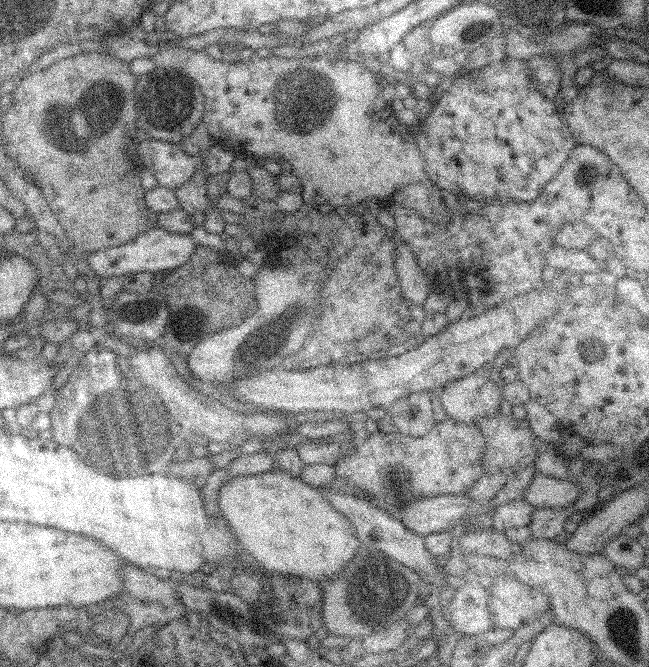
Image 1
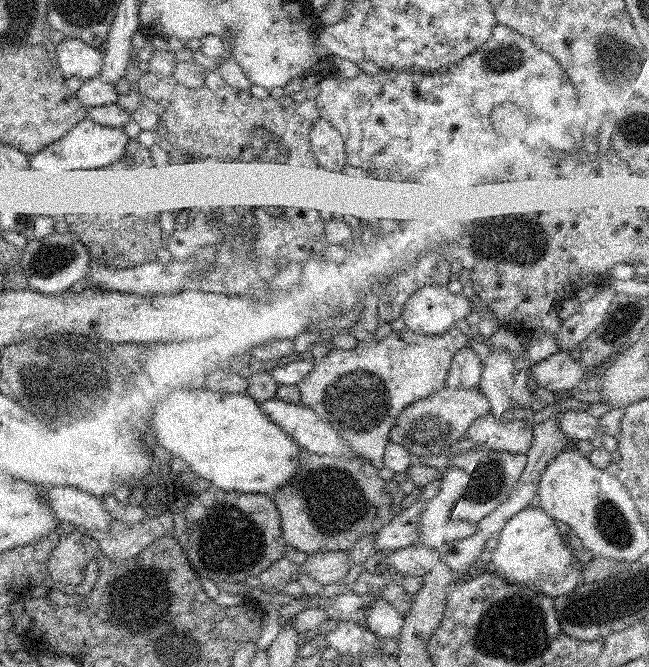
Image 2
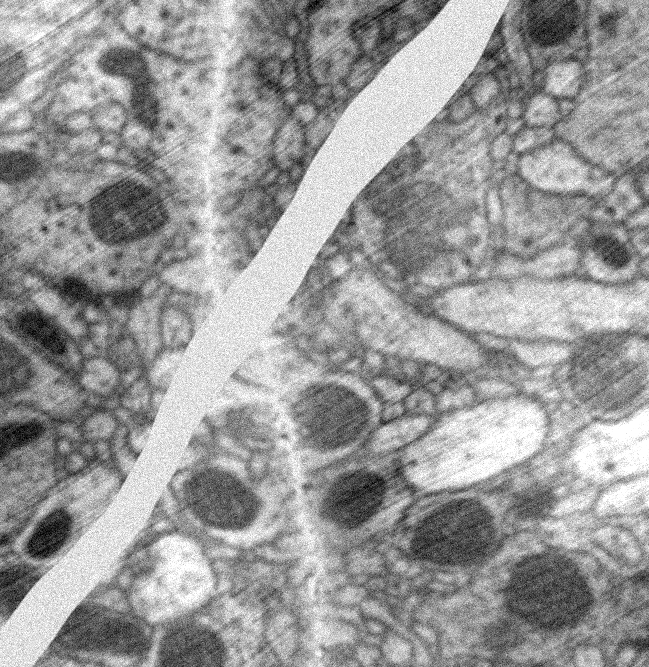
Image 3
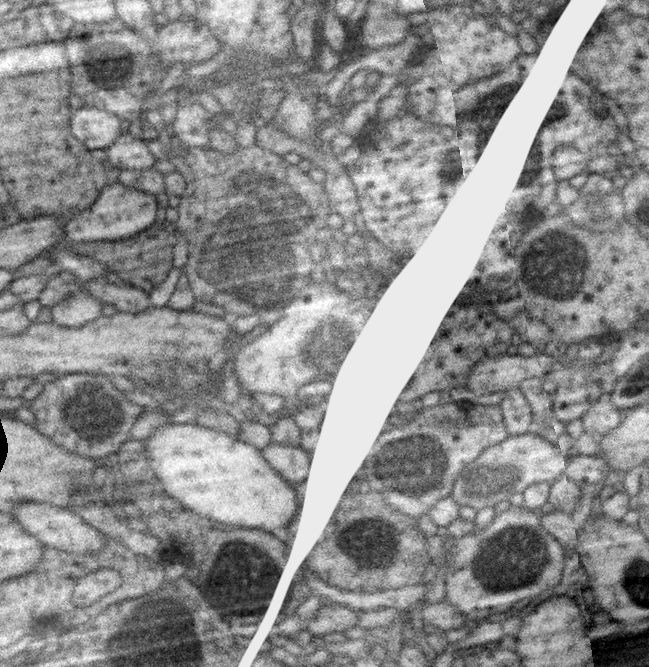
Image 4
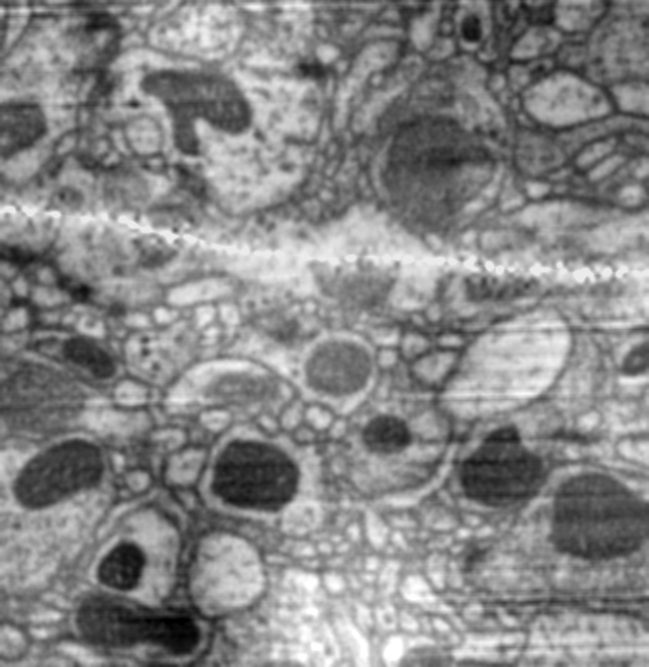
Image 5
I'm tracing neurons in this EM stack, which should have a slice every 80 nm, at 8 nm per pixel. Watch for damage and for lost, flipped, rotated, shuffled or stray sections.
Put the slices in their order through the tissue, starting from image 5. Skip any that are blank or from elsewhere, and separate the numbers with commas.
5, 4, 3, 2, 1

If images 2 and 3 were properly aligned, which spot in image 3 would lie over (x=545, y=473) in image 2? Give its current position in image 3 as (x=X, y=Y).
(x=119, y=473)

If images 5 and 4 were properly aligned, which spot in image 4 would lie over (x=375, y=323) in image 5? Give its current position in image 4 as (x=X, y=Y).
(x=319, y=403)

